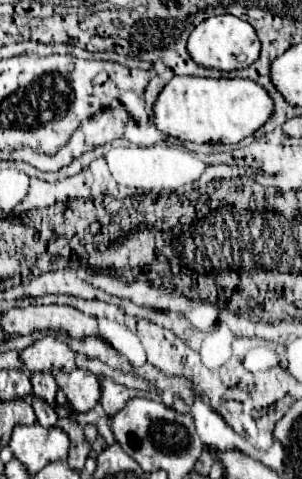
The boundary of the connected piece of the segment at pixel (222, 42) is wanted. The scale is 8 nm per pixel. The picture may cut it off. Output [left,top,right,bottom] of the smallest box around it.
[188,16,260,72]

